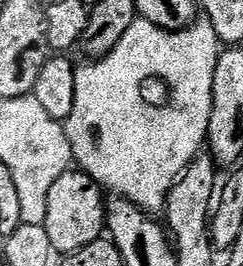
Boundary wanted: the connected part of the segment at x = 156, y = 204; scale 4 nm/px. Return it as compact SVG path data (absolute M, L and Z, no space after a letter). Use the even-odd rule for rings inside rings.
M143 19L134 20L133 24L119 38L119 42L107 55L96 62L80 65L75 74L75 106L71 106L71 114L63 121L66 136L70 140L73 159L76 167L100 184L102 189L108 190L114 197L129 200L135 206L150 214L157 214L164 209L165 199L178 176L185 167L202 151L209 135L209 119L211 118L211 102L213 101L213 83L215 82L215 66L217 57L221 55L223 45L215 38L215 29L207 22L194 22L189 28L178 32L168 32L159 26Z

